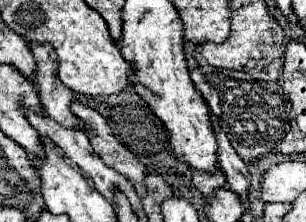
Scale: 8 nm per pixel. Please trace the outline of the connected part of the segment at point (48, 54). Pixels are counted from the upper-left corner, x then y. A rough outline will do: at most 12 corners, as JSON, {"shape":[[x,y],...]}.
{"shape":[[30,43],[44,113],[64,127],[88,131],[70,105],[74,93],[60,83],[50,45]]}

